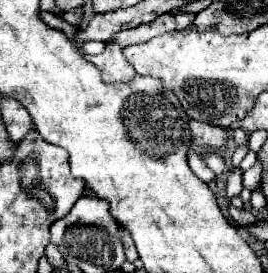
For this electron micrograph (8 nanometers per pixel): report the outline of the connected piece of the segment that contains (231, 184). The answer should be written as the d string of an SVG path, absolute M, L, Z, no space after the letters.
M231 171L231 173L227 175L227 195L229 195L229 197L235 197L235 195L241 193L241 189L243 189L241 173L239 173L239 171Z

